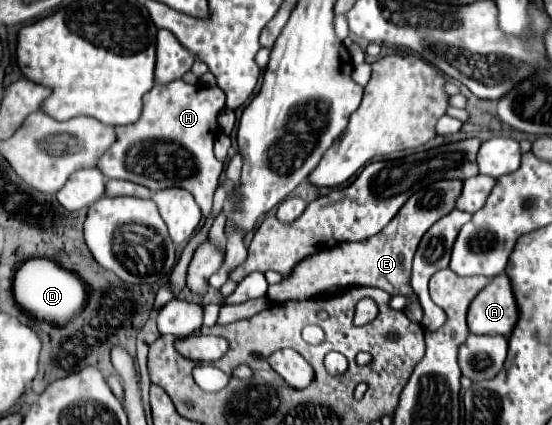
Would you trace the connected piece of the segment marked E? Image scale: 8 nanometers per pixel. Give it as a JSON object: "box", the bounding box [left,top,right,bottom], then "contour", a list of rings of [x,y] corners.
{"box":[268,180,462,302],"contour":[[[442,180],[434,182],[432,186],[418,190],[410,196],[408,204],[392,218],[388,226],[384,226],[382,232],[376,236],[362,240],[362,242],[344,242],[330,250],[322,250],[314,256],[308,256],[304,262],[296,266],[294,276],[288,280],[282,280],[276,286],[268,288],[268,298],[272,302],[284,302],[284,300],[306,300],[312,298],[324,288],[332,286],[374,286],[390,292],[392,296],[414,296],[410,286],[412,276],[412,258],[420,244],[420,238],[426,234],[426,230],[438,222],[442,216],[452,212],[456,208],[456,200],[462,194],[460,180]]]}

